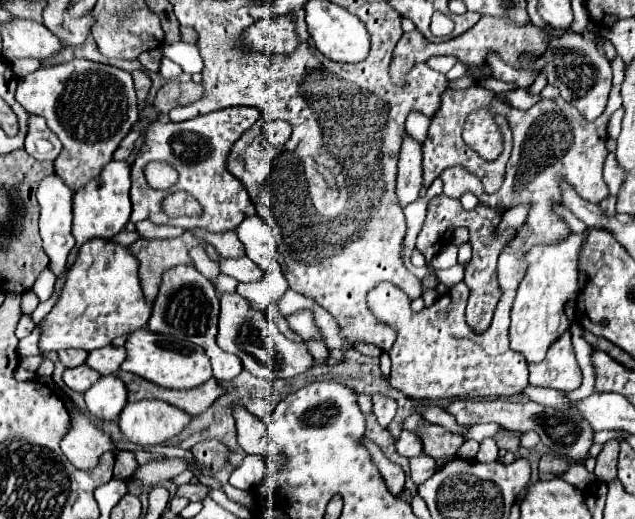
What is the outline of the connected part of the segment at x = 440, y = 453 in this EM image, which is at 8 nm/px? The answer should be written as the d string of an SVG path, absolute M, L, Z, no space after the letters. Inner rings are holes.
M411 415L405 423L403 429L413 431L421 443L423 443L423 453L433 457L435 461L439 459L447 459L447 457L455 457L459 447L463 445L463 437L453 435L451 431L439 427L439 425L431 425L427 421L423 421L419 415Z

